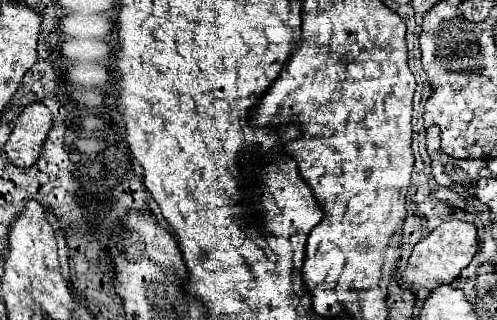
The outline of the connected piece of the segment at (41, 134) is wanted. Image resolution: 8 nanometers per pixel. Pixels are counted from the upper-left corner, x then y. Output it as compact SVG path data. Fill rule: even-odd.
M31 103L19 115L5 153L15 167L31 167L43 151L43 143L53 127L51 111L43 103Z

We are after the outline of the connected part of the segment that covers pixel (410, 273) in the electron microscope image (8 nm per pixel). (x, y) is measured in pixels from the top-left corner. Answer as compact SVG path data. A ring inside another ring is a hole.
M449 219L445 223L441 223L433 233L429 233L421 243L415 245L411 257L409 257L409 265L399 281L399 285L403 289L409 291L431 291L439 285L447 285L453 283L461 269L465 269L471 259L475 257L479 249L479 239L477 239L477 229L473 223L465 223L465 221L457 221L457 219Z

